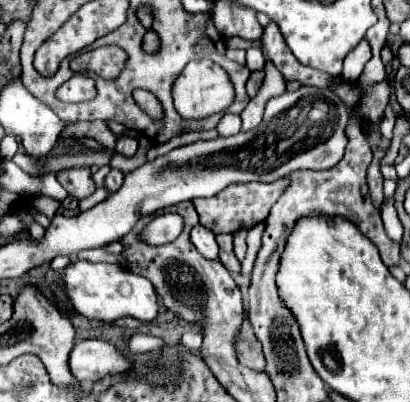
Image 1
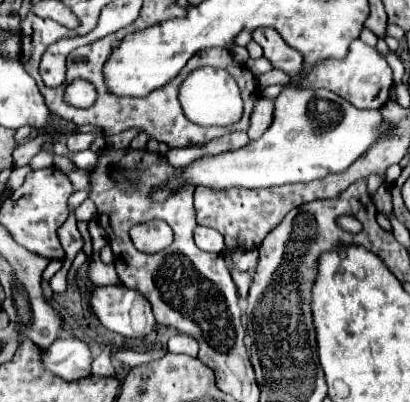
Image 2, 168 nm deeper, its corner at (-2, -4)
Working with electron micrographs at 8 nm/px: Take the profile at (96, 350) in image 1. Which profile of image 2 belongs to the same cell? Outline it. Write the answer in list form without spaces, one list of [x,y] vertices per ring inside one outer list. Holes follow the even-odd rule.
[[[55,339],[47,349],[41,349],[41,365],[45,371],[63,377],[67,381],[79,381],[87,375],[91,375],[91,351],[81,339]]]

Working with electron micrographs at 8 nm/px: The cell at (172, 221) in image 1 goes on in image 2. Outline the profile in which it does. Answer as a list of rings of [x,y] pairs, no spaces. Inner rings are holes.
[[[151,221],[135,225],[131,229],[131,239],[139,251],[159,253],[173,243],[173,229],[163,221]]]

